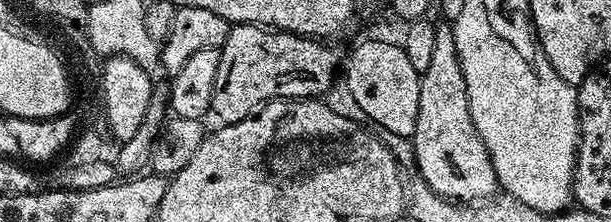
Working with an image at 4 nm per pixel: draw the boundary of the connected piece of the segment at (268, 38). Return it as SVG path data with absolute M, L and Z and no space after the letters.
M236 24L228 31L223 47L219 49L217 79L213 81L211 112L220 125L236 124L252 115L268 100L309 100L322 97L336 83L335 71L341 68L341 52L330 48L330 43L319 38L298 36L257 24Z

